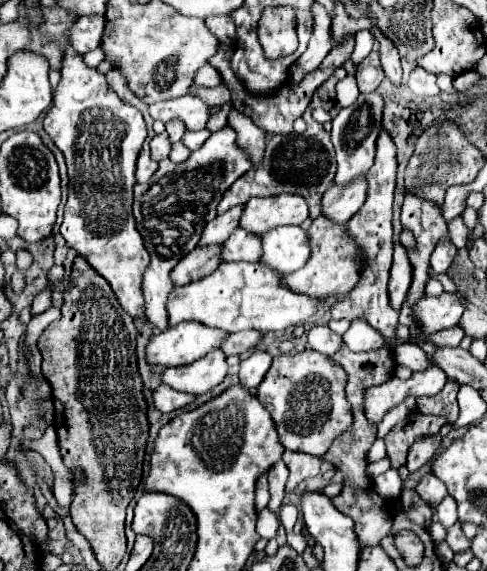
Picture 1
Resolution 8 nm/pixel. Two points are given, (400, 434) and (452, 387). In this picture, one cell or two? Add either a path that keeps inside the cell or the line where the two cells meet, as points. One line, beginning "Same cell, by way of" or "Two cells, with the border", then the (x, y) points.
Two cells, with the border (416, 410), (419, 413), (425, 414), (426, 416), (445, 418), (447, 420), (447, 423)

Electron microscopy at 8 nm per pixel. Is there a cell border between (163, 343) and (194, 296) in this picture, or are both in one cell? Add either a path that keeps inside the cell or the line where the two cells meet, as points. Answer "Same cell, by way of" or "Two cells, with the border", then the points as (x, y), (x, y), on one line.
Two cells, with the border (169, 327), (178, 325), (180, 322), (183, 321), (196, 321), (199, 322), (201, 325), (211, 326), (213, 329), (222, 329), (225, 333), (228, 334)

